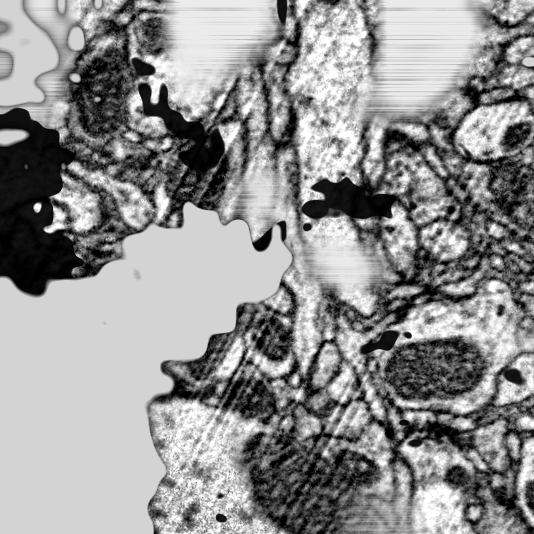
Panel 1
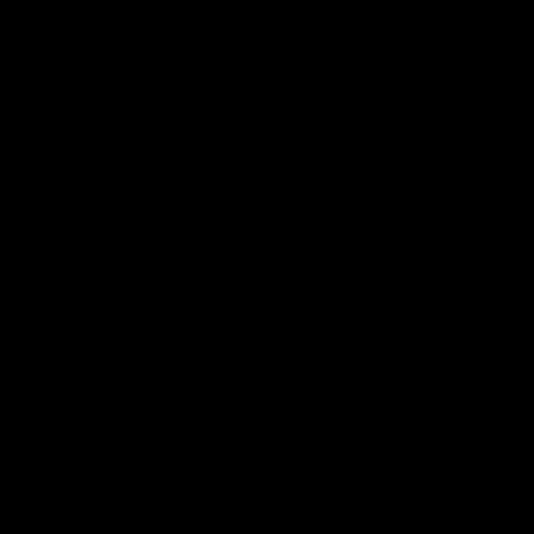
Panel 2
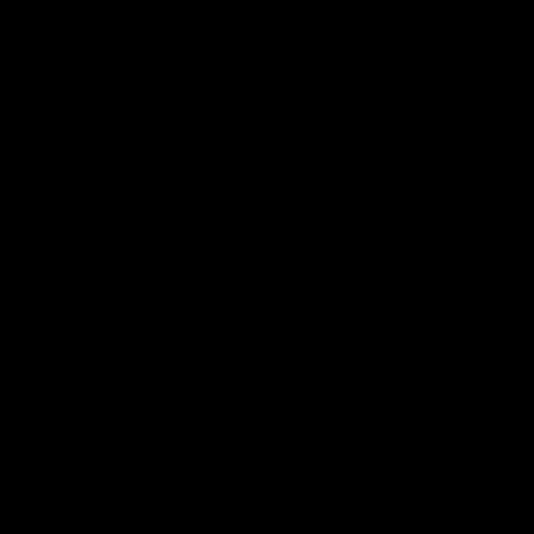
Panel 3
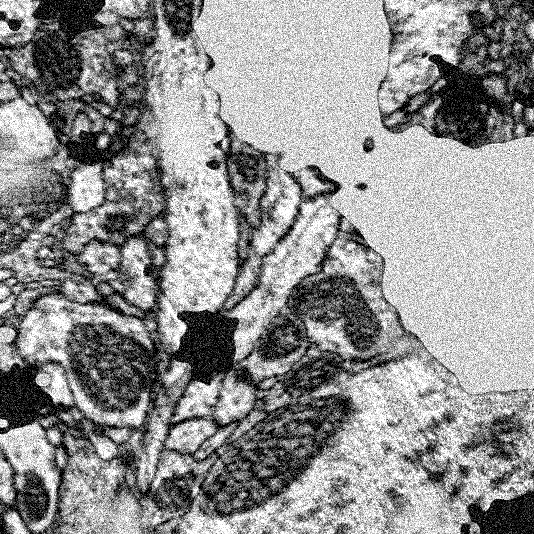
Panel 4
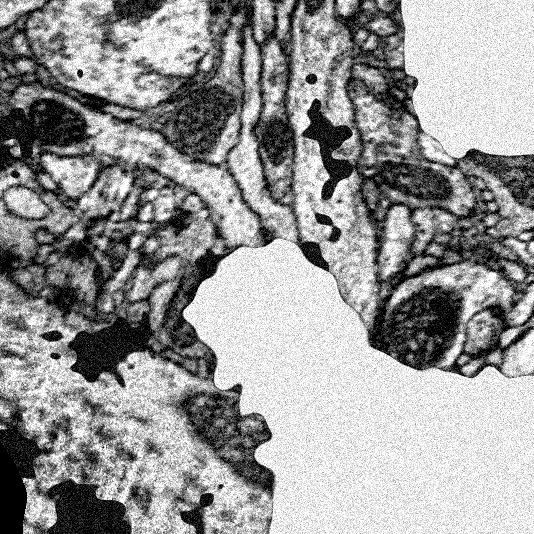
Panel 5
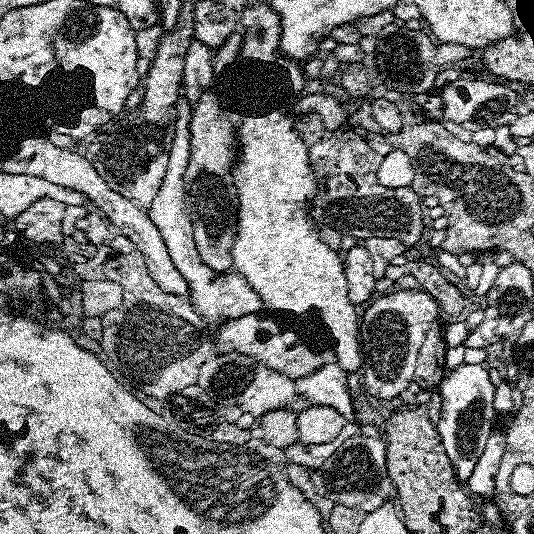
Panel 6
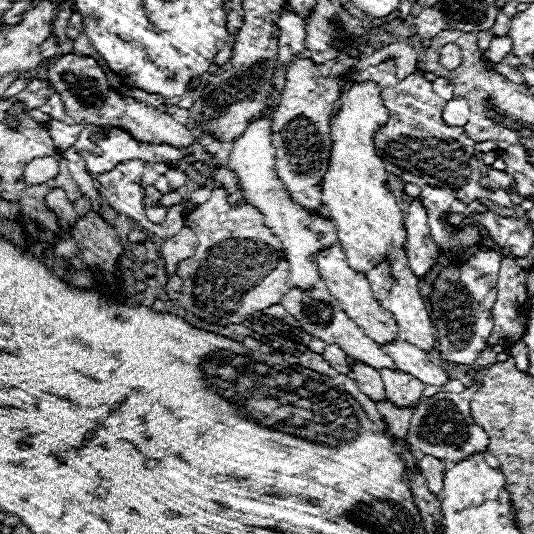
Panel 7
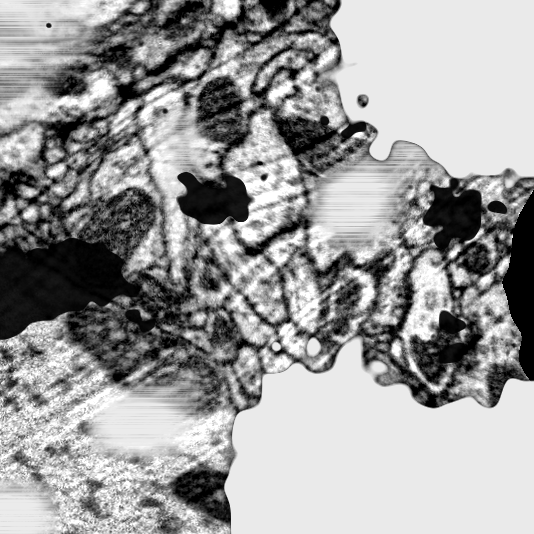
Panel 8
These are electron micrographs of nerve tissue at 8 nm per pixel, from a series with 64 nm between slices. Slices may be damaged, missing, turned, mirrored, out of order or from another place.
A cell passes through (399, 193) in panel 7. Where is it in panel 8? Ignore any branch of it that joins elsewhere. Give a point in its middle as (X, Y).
(313, 191)

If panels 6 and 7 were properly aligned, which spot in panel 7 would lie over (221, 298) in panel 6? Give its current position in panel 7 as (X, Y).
(302, 220)

